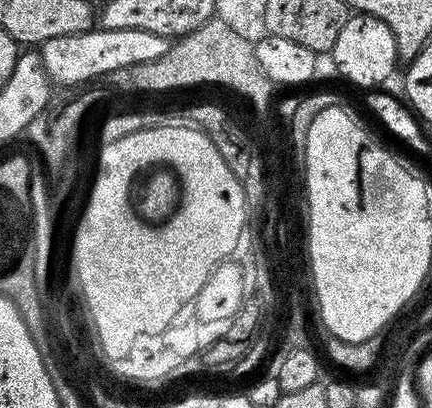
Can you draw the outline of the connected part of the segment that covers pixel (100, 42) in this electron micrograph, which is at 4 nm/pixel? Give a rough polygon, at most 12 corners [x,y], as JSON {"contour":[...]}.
{"contour":[[93,27],[44,42],[57,86],[161,59],[169,38]]}

